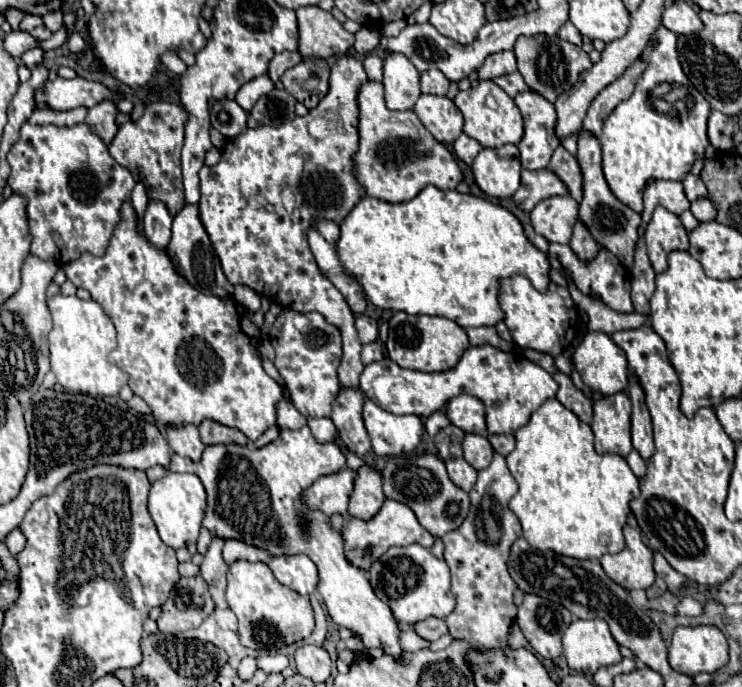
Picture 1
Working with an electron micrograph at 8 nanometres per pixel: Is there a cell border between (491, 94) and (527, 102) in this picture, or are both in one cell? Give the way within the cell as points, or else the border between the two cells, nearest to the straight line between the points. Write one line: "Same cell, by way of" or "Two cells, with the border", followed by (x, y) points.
Two cells, with the border (514, 98), (514, 101), (516, 102), (516, 105), (518, 106), (518, 109), (520, 110), (520, 113), (523, 117), (523, 137), (522, 140), (517, 144)

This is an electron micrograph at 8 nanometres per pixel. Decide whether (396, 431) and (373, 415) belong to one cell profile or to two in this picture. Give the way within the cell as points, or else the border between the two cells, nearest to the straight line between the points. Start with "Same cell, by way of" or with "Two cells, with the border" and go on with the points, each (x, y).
Same cell, by way of (390, 423)

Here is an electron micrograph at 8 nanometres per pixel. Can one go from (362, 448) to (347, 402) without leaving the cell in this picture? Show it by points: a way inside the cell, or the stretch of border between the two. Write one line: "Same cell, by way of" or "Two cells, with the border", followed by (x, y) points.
Same cell, by way of (365, 445)

